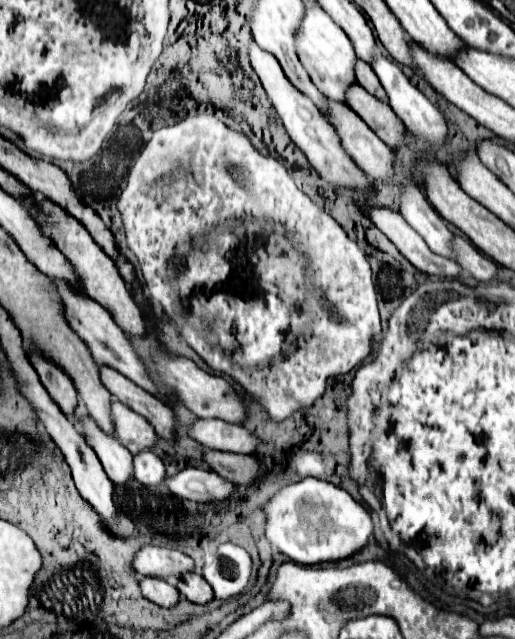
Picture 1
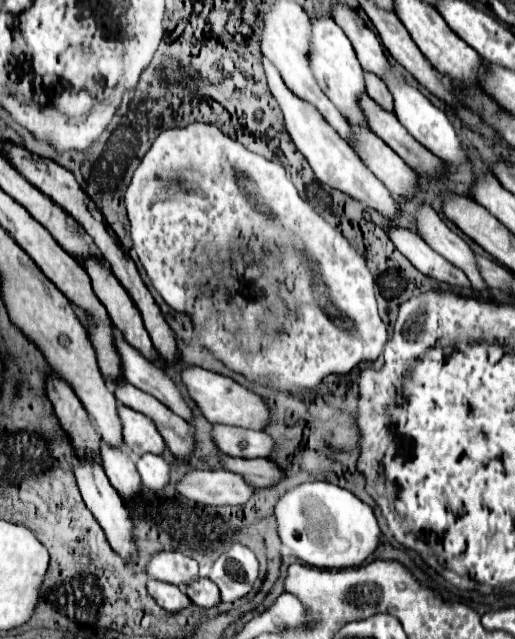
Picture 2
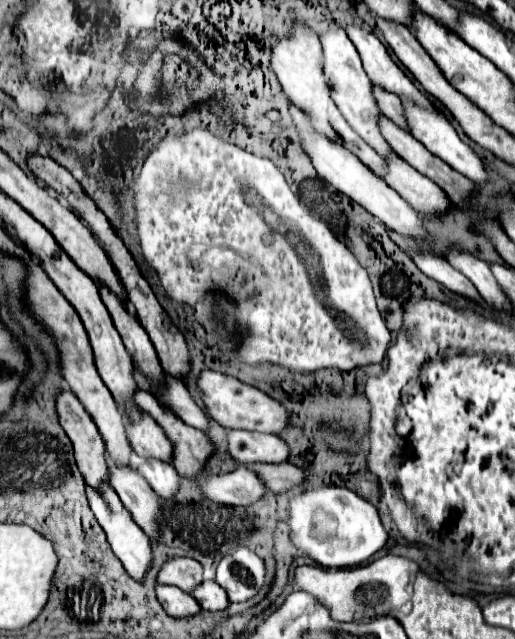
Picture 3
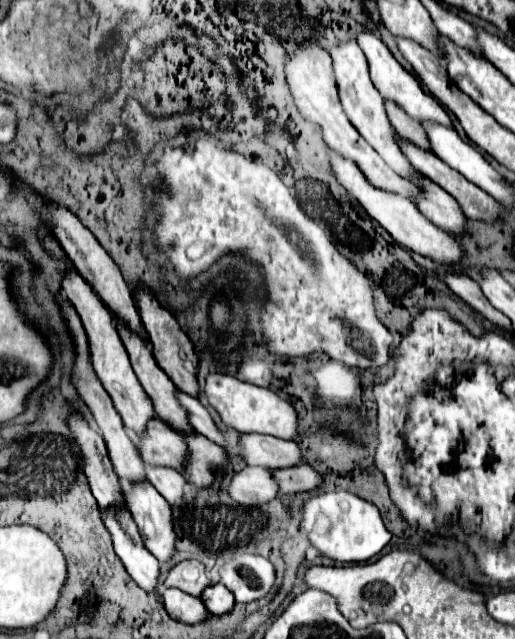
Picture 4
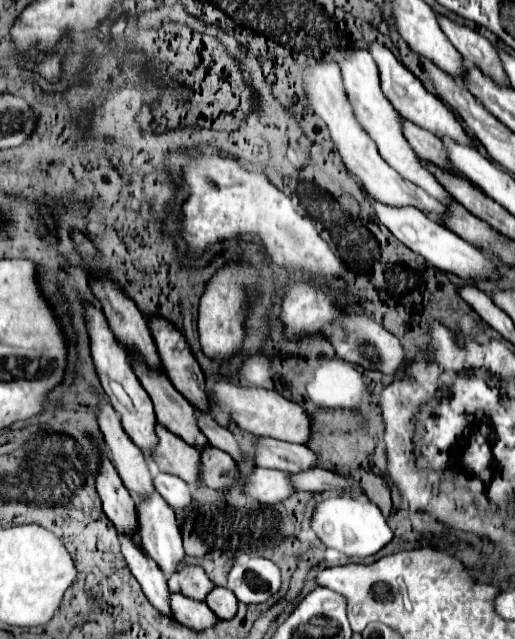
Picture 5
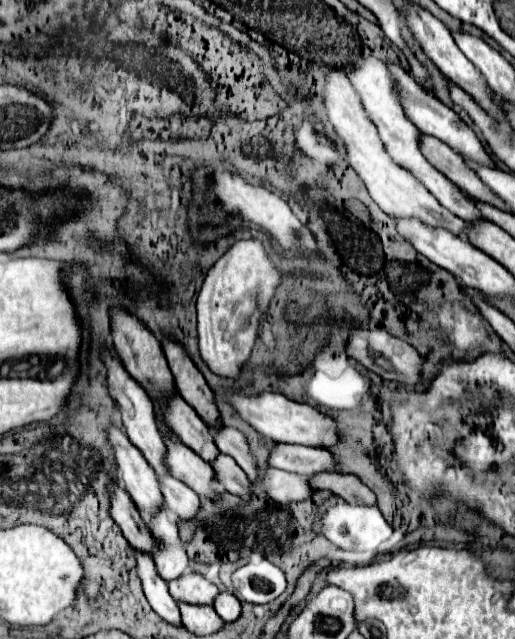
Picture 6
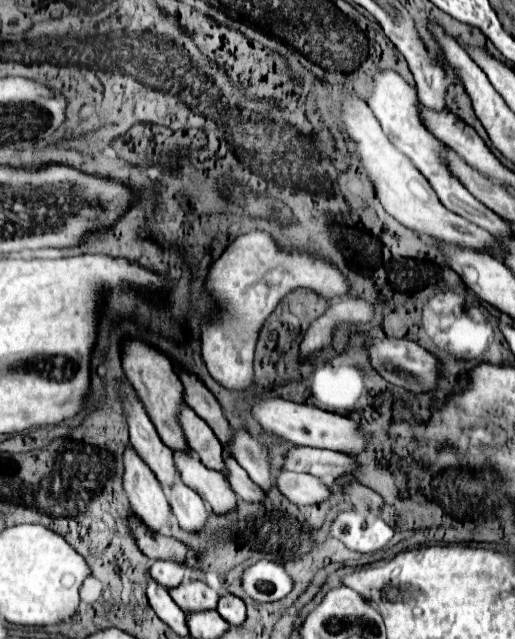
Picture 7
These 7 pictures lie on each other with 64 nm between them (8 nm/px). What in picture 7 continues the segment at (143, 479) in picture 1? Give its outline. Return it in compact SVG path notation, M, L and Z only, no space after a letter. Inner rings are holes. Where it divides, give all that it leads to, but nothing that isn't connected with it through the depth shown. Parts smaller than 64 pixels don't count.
M178 482L168 490L166 496L168 496L172 512L174 512L182 530L202 532L206 528L210 514L206 510L204 500L194 490L190 490L182 482Z

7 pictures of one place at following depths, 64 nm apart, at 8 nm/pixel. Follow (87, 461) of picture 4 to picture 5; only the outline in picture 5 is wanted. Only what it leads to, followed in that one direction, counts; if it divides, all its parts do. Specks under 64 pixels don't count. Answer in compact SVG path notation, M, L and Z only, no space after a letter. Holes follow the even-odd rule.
M104 456L104 464L100 464L100 476L98 476L96 488L102 498L104 512L116 526L118 534L138 536L136 504L134 504L130 492L124 488L112 462L106 456Z

